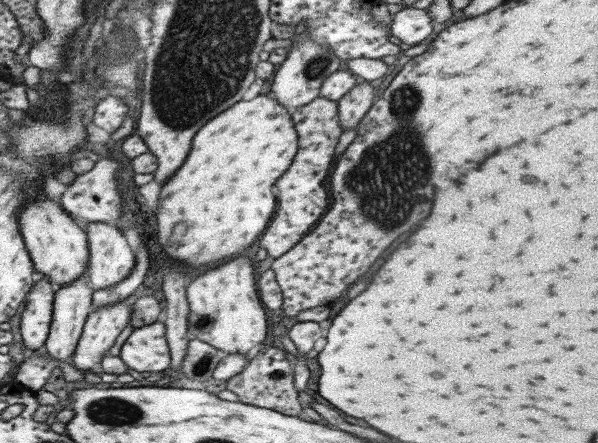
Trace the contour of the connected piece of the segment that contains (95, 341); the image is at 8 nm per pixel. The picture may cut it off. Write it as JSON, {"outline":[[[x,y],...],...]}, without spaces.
{"outline":[[[126,300],[115,306],[92,308],[78,339],[71,361],[73,365],[83,374],[94,372],[94,376],[101,375],[104,372],[102,358],[114,346],[116,338],[129,323],[131,314]]]}

